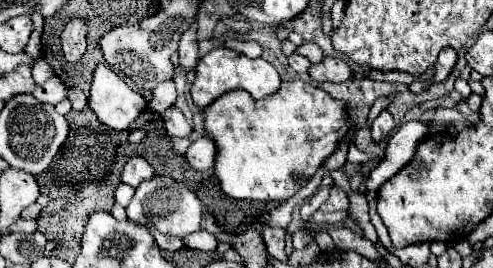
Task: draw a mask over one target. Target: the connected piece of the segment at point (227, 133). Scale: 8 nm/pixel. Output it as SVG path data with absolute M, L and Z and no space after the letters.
M283 82L275 94L263 100L253 100L253 96L243 90L229 92L215 100L203 108L203 124L205 136L217 146L213 170L223 194L235 200L289 200L299 190L297 176L313 176L323 160L335 152L339 138L347 132L345 118L347 104L343 100L337 100L325 90L305 82Z

